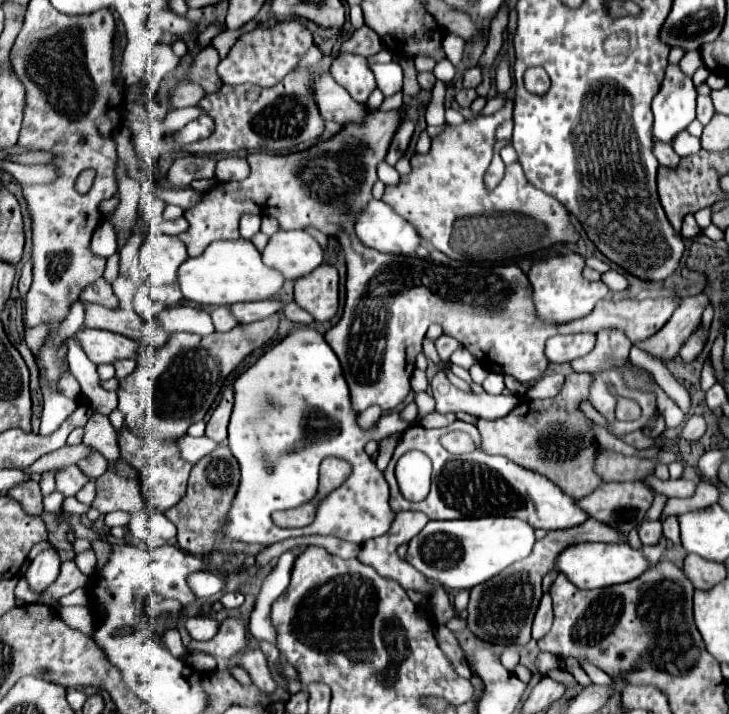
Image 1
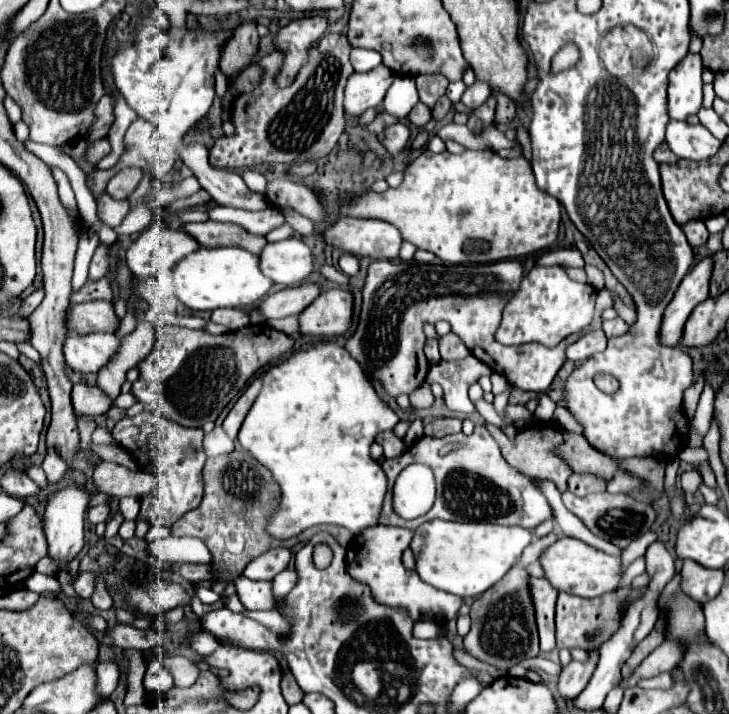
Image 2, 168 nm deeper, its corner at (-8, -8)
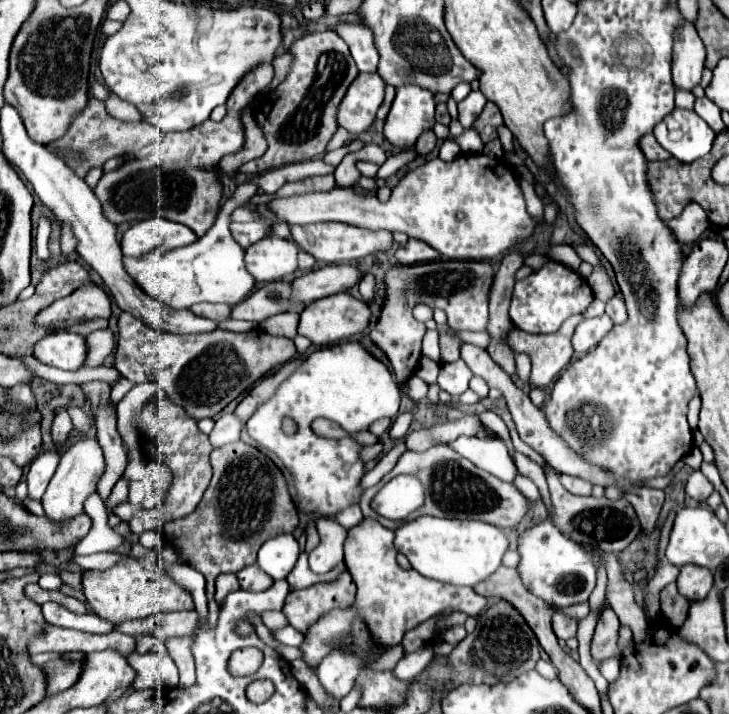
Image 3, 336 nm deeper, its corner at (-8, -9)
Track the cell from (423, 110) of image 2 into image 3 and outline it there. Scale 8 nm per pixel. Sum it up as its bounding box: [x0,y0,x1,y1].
[416,130,436,156]

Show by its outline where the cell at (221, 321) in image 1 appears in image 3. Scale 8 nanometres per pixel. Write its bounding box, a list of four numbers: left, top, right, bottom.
[190,304,230,320]

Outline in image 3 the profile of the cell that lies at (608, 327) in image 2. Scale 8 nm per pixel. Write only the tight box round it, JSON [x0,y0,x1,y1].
[606,296,626,324]

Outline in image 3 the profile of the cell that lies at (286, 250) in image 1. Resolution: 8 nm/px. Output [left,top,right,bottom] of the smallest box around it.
[244,236,298,282]

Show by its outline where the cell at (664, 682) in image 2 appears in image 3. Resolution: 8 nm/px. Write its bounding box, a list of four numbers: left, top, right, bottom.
[606,554,648,642]

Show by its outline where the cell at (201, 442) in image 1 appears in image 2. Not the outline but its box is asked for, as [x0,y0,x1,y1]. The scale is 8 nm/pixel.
[204,425,234,457]

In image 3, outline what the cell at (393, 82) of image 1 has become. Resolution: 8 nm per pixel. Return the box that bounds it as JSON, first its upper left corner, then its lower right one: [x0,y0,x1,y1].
[384,86,434,150]

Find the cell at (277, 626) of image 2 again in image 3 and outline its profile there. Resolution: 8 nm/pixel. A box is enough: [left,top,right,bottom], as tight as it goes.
[274,626,304,646]

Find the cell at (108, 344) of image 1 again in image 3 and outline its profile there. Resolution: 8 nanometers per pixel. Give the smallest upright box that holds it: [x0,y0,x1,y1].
[32,332,86,370]

